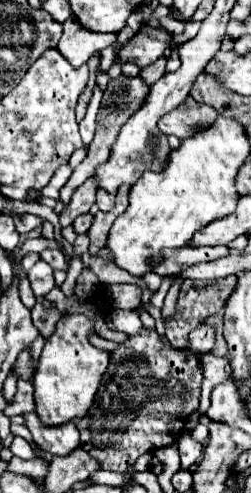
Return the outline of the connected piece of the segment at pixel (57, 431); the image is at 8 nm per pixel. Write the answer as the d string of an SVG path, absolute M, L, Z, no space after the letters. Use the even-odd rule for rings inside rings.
M26 413L26 427L30 429L36 445L52 455L70 455L80 447L80 433L74 423L66 423L60 427L46 427L38 421L34 413Z

